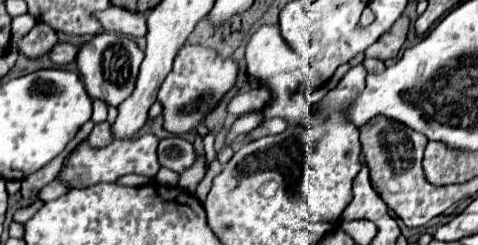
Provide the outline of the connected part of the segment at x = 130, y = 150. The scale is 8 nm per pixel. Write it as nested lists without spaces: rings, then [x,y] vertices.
[[[146,135],[146,137],[136,137],[130,141],[112,141],[110,145],[102,147],[102,149],[92,149],[86,141],[70,155],[68,167],[60,173],[60,179],[68,181],[74,187],[90,187],[94,183],[102,183],[102,181],[116,181],[118,177],[126,175],[126,173],[136,173],[136,175],[146,175],[146,177],[154,177],[160,169],[158,165],[158,157],[156,157],[156,145],[158,145],[158,137],[156,135]]]

